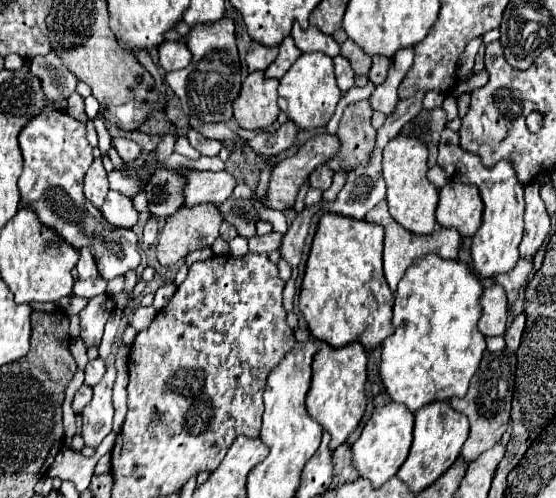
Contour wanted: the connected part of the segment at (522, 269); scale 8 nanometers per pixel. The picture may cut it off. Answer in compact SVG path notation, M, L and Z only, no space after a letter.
M519 260L519 266L515 270L511 270L511 274L499 274L499 278L495 278L495 282L505 288L509 304L515 304L515 300L519 296L519 290L527 286L527 276L529 276L531 270L533 270L531 262Z

